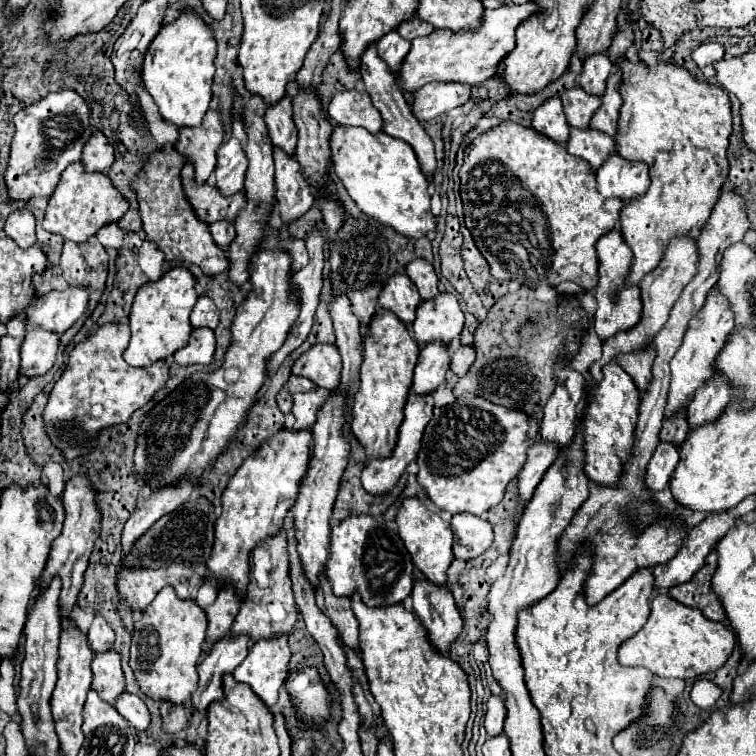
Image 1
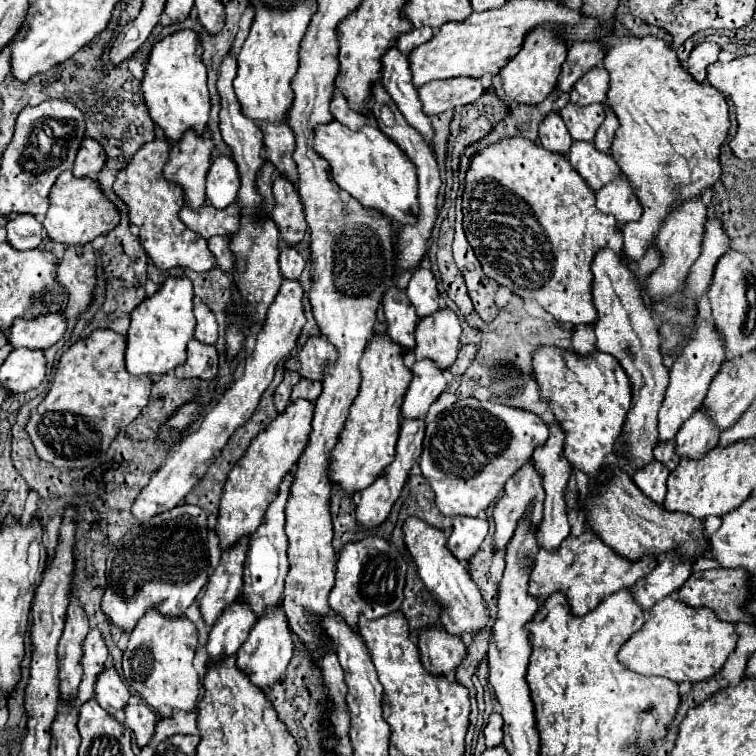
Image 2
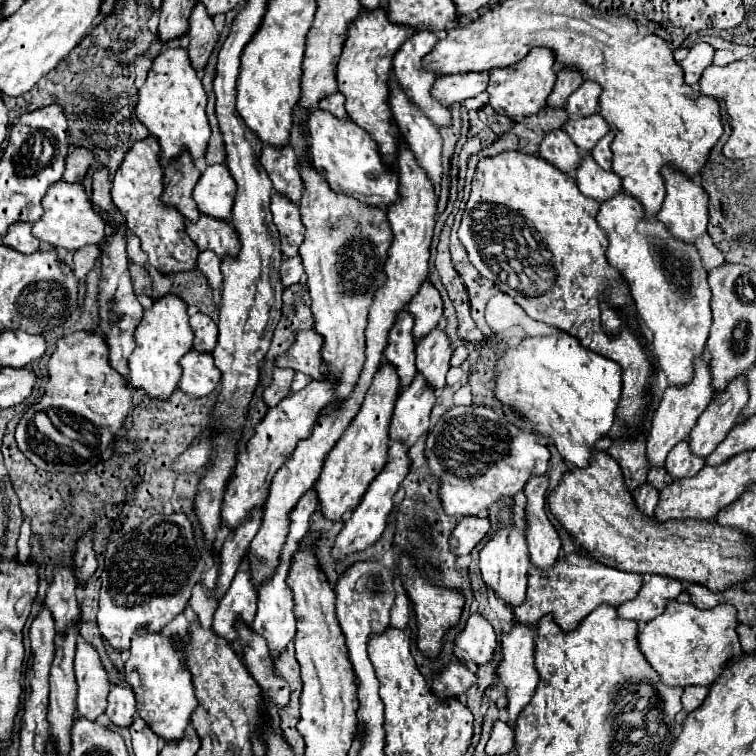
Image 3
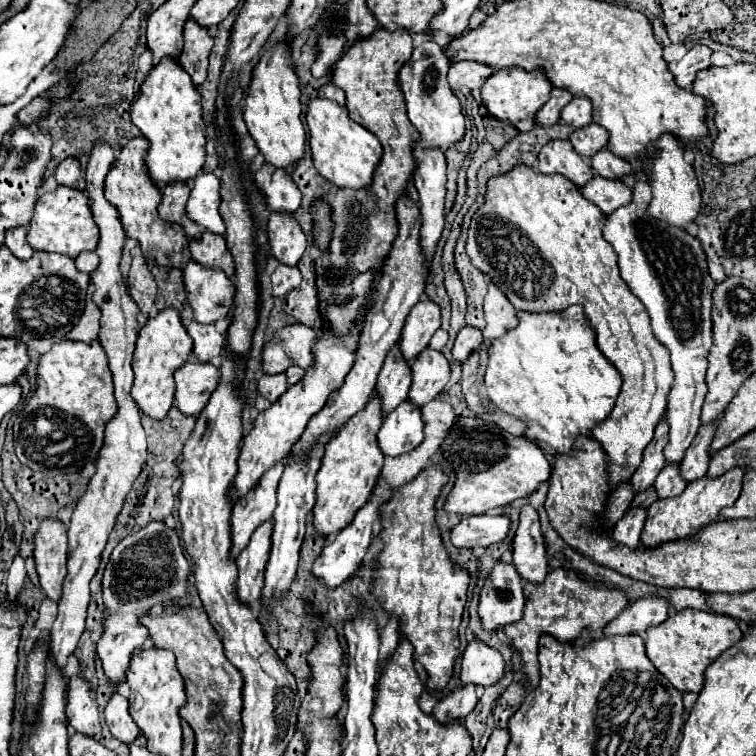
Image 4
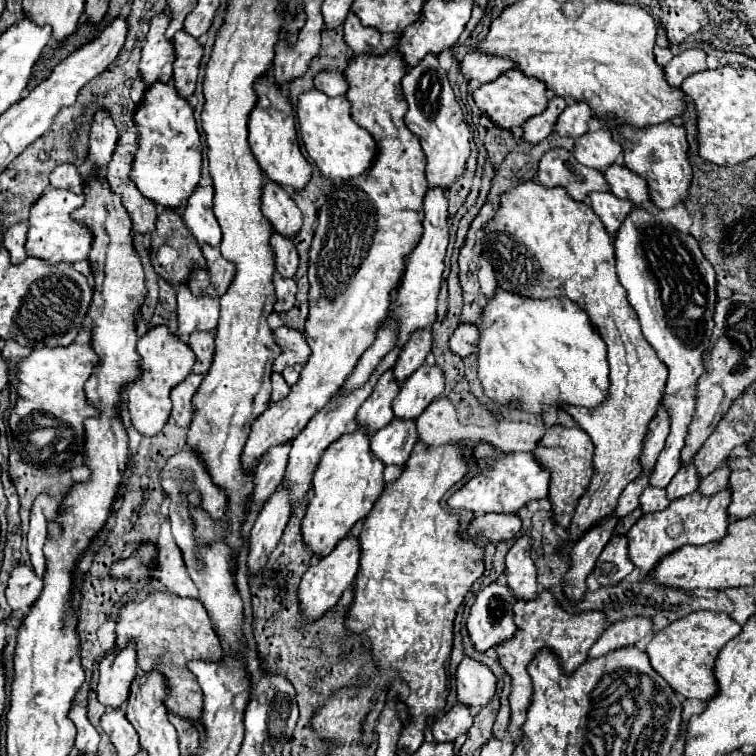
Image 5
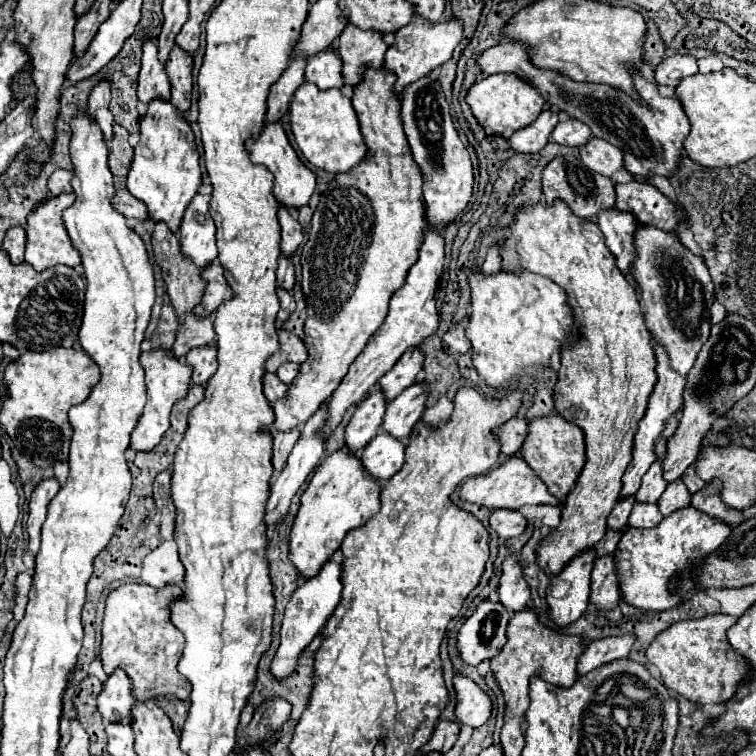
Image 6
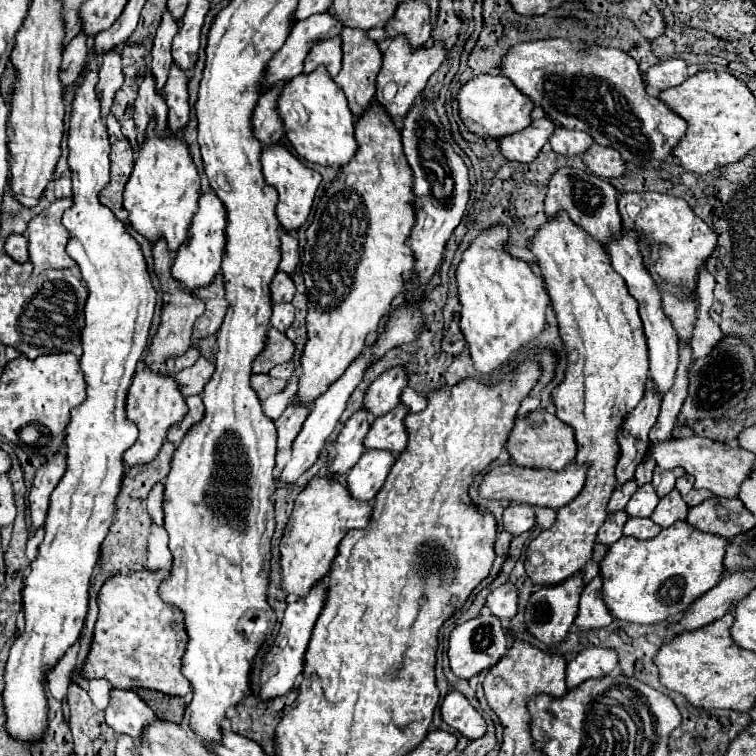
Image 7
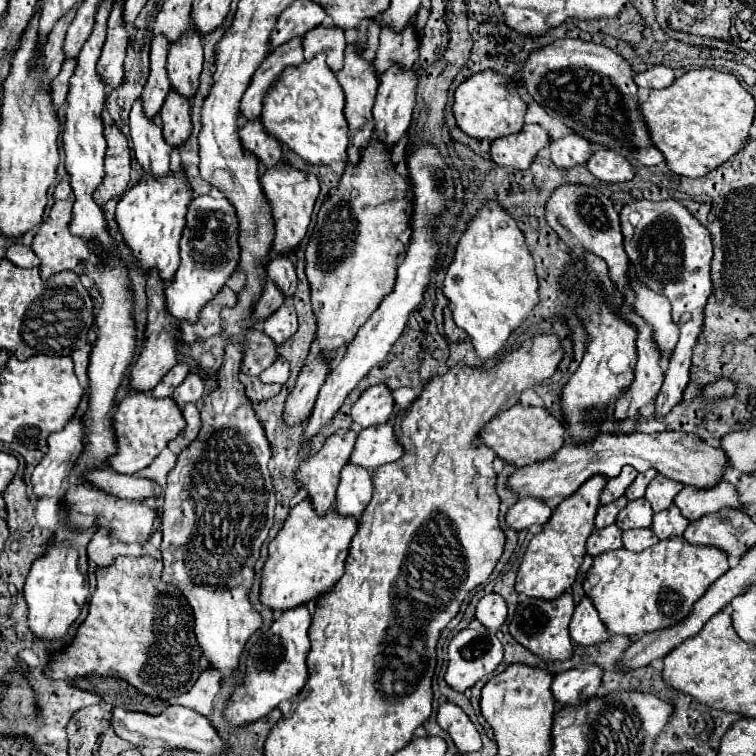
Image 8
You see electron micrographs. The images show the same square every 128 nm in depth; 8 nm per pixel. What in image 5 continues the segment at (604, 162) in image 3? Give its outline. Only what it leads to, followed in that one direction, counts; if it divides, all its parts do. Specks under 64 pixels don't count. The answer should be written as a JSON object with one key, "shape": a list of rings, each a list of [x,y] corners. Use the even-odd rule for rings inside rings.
{"shape":[[[612,164],[610,168],[606,168],[604,176],[616,198],[630,200],[636,208],[644,208],[644,204],[650,202],[650,192],[648,192],[646,180],[636,176],[634,172],[630,172],[626,166]]]}

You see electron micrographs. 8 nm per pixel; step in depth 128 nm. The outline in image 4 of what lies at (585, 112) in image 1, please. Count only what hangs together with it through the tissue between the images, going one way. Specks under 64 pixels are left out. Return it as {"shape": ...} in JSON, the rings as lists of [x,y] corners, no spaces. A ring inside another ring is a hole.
{"shape":[[[588,124],[586,128],[578,128],[572,132],[570,136],[572,148],[580,154],[580,156],[588,156],[592,158],[596,152],[604,150],[608,146],[608,132],[598,126],[598,124]]]}

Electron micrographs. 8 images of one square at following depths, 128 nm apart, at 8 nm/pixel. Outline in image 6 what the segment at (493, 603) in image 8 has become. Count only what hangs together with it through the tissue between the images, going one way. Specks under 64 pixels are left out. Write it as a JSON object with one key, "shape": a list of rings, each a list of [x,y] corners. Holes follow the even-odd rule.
{"shape":[[[512,554],[504,562],[504,572],[498,586],[498,602],[510,610],[518,612],[528,606],[530,588],[526,588],[526,580],[522,580],[522,572],[518,572],[518,556]]]}

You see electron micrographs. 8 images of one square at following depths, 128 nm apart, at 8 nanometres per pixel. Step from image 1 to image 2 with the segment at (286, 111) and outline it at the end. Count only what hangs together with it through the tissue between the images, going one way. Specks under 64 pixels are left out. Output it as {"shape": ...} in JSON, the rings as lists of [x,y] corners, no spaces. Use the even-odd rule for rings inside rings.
{"shape":[[[286,120],[278,122],[278,124],[262,122],[260,130],[264,134],[264,148],[266,148],[262,158],[266,162],[270,162],[280,176],[284,176],[292,184],[298,184],[296,164],[292,160],[292,152],[296,148],[296,144],[294,144],[294,134],[292,134],[288,122]]]}

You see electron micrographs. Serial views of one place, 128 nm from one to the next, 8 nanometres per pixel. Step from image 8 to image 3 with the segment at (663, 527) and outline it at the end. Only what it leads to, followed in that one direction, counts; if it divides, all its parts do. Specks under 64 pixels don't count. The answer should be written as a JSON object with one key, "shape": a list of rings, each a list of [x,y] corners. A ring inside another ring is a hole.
{"shape":[[[740,376],[738,380],[734,380],[734,384],[730,384],[730,388],[726,388],[726,394],[718,396],[718,404],[708,404],[688,436],[688,444],[694,456],[706,458],[726,438],[746,400],[746,376]]]}

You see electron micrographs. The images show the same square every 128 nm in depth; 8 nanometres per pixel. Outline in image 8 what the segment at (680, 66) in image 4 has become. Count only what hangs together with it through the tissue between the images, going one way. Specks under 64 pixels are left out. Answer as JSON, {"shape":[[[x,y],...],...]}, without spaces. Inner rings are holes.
{"shape":[[[652,66],[646,72],[636,74],[634,82],[640,88],[666,88],[666,86],[670,86],[674,82],[674,78],[676,78],[676,74],[674,74],[672,68],[668,68],[668,66]]]}

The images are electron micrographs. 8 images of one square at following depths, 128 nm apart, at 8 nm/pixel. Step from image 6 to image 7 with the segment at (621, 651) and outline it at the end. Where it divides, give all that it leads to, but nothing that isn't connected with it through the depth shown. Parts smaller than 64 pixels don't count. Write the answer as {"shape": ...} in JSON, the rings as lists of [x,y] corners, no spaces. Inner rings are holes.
{"shape":[[[588,648],[574,656],[566,666],[566,686],[568,690],[580,686],[590,678],[608,676],[618,668],[618,656],[608,648]]]}

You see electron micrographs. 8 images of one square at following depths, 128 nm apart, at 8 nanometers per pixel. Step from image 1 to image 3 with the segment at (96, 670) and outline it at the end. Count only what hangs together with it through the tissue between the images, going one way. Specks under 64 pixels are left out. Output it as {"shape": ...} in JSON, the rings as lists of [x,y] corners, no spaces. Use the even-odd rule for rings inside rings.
{"shape":[[[110,688],[106,716],[118,728],[128,728],[136,716],[136,700],[130,688]]]}

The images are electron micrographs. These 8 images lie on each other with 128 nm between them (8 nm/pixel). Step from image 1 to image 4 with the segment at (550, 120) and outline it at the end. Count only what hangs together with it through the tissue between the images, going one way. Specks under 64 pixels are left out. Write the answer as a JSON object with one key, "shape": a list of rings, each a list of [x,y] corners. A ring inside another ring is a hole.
{"shape":[[[554,140],[546,144],[546,148],[542,148],[538,156],[538,170],[542,174],[562,174],[572,180],[576,188],[582,188],[596,176],[592,172],[592,166],[588,166],[574,152],[574,148],[570,148],[570,140]]]}

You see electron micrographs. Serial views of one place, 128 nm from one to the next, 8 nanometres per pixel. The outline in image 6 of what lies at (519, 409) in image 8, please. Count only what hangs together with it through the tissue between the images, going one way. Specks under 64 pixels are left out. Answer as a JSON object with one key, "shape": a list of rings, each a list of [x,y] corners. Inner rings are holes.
{"shape":[[[542,416],[542,418],[532,418],[528,422],[528,436],[524,438],[524,444],[520,446],[518,458],[522,458],[550,488],[550,492],[558,500],[566,500],[568,492],[574,488],[576,478],[586,462],[584,454],[584,432],[560,416]]]}

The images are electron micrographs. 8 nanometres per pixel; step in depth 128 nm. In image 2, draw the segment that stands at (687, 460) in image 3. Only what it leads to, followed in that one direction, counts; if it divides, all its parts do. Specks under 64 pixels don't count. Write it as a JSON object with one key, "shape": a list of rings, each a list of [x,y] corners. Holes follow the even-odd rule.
{"shape":[[[704,410],[694,412],[694,416],[690,420],[686,420],[686,424],[680,428],[678,436],[674,438],[676,444],[676,454],[682,460],[702,460],[712,448],[714,444],[718,444],[720,432],[718,428],[712,424],[710,416]]]}

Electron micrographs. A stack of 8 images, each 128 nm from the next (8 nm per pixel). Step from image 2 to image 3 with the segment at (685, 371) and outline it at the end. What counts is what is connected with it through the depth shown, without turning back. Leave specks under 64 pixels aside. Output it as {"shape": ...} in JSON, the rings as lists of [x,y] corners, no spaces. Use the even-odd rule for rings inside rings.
{"shape":[[[700,358],[698,362],[694,362],[694,368],[696,368],[694,380],[690,384],[686,384],[684,388],[666,388],[666,392],[664,392],[664,396],[662,396],[654,416],[652,416],[652,426],[650,426],[648,438],[646,438],[646,458],[648,458],[650,468],[662,468],[664,466],[668,452],[690,434],[698,416],[702,414],[702,410],[712,400],[710,368],[708,368],[706,360]]]}

